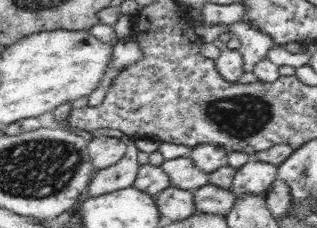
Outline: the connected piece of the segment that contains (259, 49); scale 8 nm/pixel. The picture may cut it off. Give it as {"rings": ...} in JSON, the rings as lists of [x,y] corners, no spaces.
{"rings":[[[246,19],[233,24],[224,24],[224,26],[227,32],[239,38],[240,48],[238,50],[243,54],[246,72],[253,70],[253,65],[266,58],[269,50],[276,46],[272,37],[263,33],[256,25],[252,25]]]}

